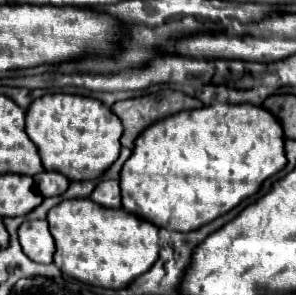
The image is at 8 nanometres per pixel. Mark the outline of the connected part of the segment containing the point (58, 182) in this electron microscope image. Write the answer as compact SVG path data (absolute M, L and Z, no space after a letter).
M40 172L34 176L34 182L44 198L62 196L70 184L70 180L60 172Z

